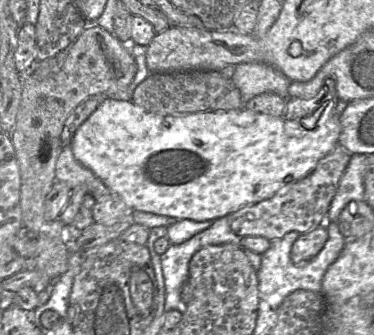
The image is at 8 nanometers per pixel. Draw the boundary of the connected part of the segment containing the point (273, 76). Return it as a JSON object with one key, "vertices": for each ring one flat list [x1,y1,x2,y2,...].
{"vertices":[[251,62,235,65,232,81,242,97,244,104,256,95,271,92,287,102,291,81,278,69,264,63]]}

